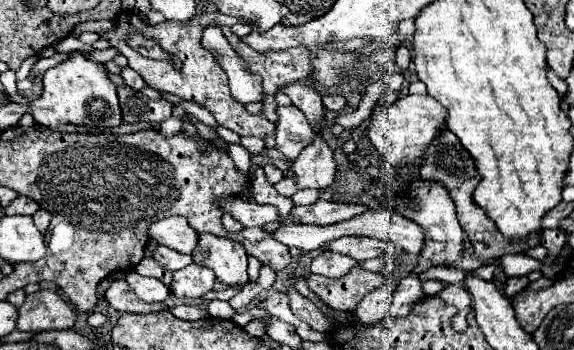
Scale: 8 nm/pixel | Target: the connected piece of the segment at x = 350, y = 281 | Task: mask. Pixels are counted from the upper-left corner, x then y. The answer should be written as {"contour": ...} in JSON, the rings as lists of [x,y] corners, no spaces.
{"contour":[[[360,266],[352,268],[352,272],[342,278],[324,278],[324,276],[310,274],[306,280],[308,288],[324,304],[328,304],[336,312],[348,312],[348,314],[356,310],[356,306],[368,292],[376,290],[384,282],[386,278],[382,274],[362,270]]]}

